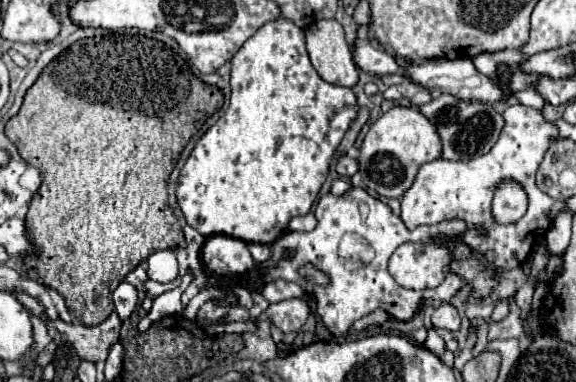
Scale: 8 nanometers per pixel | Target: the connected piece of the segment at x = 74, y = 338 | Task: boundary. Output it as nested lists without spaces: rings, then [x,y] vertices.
[[[110,315],[104,323],[88,327],[88,325],[68,325],[64,321],[48,321],[48,333],[50,337],[56,341],[68,341],[74,345],[76,353],[80,355],[80,359],[84,361],[104,361],[108,357],[110,347],[118,341],[120,337],[120,319],[118,315]]]

